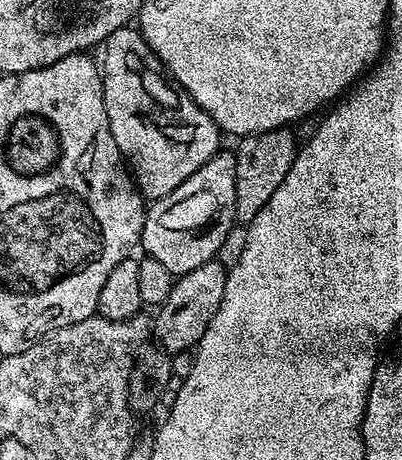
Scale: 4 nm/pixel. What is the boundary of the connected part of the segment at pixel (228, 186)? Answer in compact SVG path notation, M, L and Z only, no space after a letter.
M218 150L205 165L199 166L199 170L187 178L187 182L148 205L139 241L140 247L145 247L145 256L155 258L155 262L167 266L174 277L179 277L218 255L217 251L224 246L237 219L236 161L232 151Z

